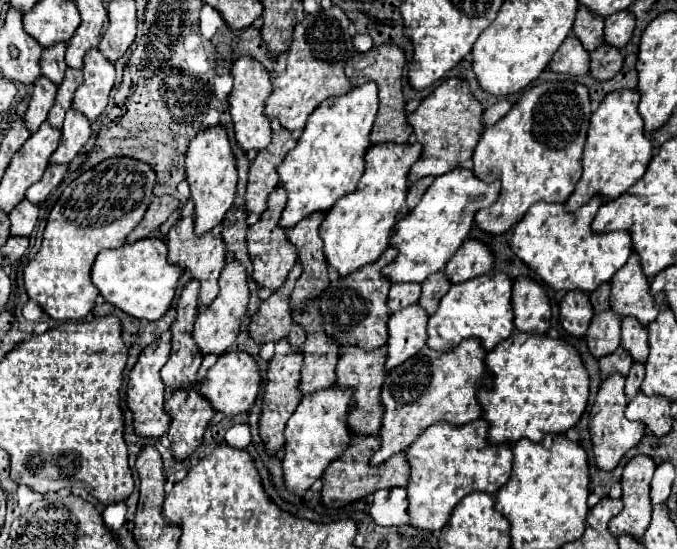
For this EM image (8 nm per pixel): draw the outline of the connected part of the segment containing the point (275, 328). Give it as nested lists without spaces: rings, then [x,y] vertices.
[[[301,262],[293,266],[289,272],[285,284],[271,294],[271,298],[263,300],[257,314],[251,318],[249,324],[249,334],[255,342],[265,344],[265,342],[277,342],[281,338],[289,338],[293,346],[301,346],[305,342],[305,330],[295,324],[291,316],[291,292],[297,282],[297,278],[303,274]]]

